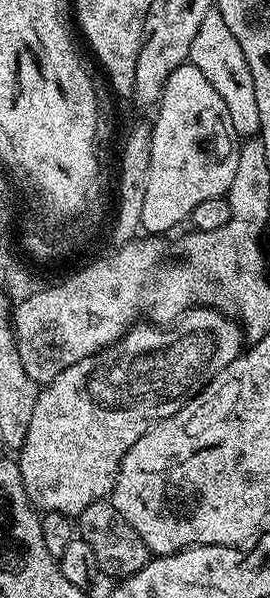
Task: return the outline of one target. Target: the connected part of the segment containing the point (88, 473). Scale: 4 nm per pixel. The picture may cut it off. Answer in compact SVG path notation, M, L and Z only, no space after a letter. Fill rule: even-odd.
M198 306L184 313L175 326L134 326L111 347L75 362L75 366L67 366L63 374L44 385L38 391L35 411L31 413L31 426L27 426L27 438L16 457L30 504L42 513L58 512L76 518L91 506L91 502L106 499L112 493L117 471L127 450L131 450L131 446L135 446L151 426L171 418L171 414L175 414L188 400L195 399L241 355L242 333L225 320L228 319L222 313Z

